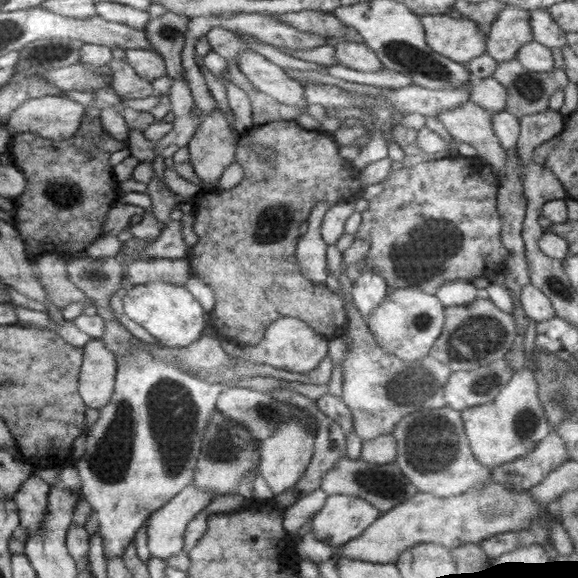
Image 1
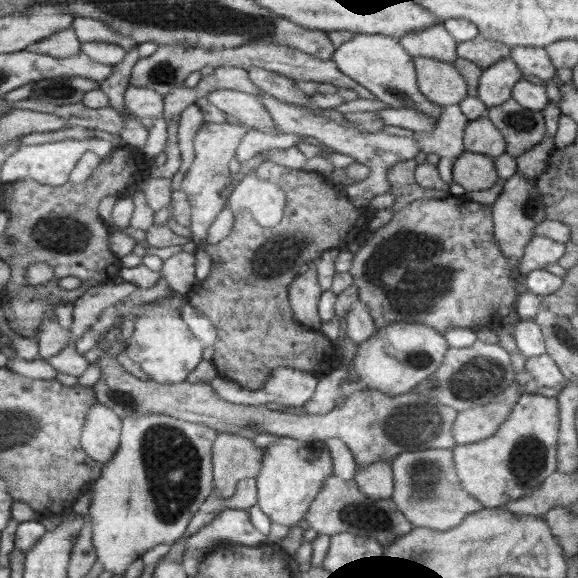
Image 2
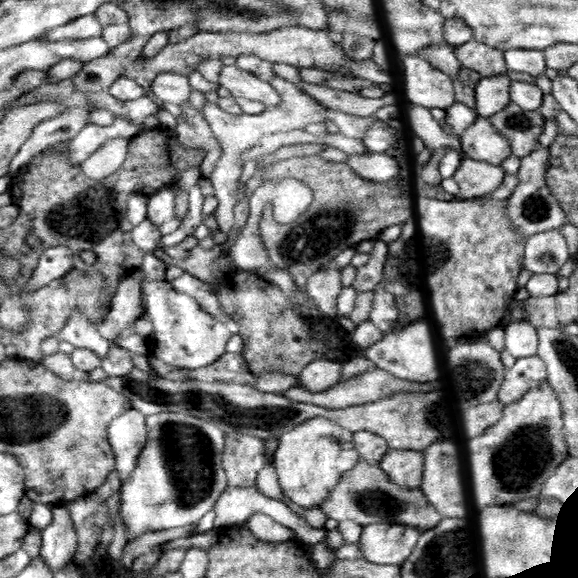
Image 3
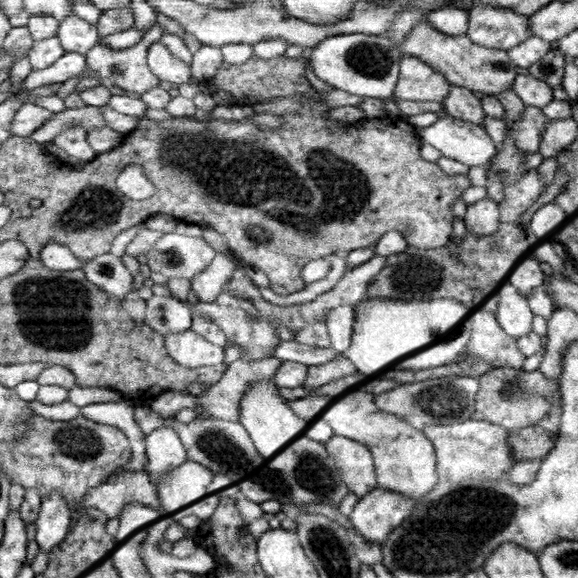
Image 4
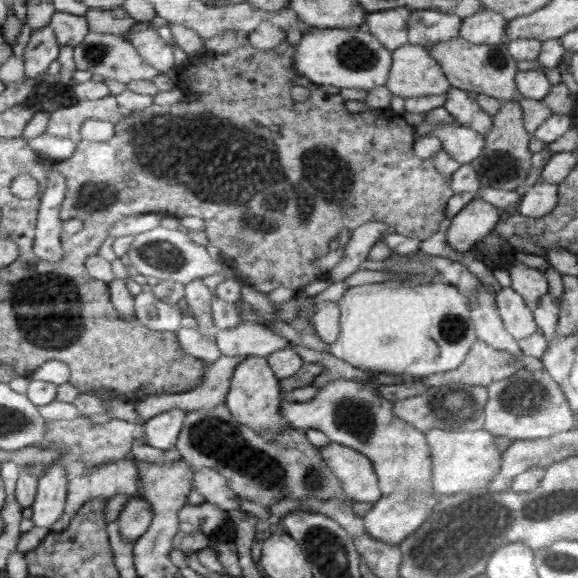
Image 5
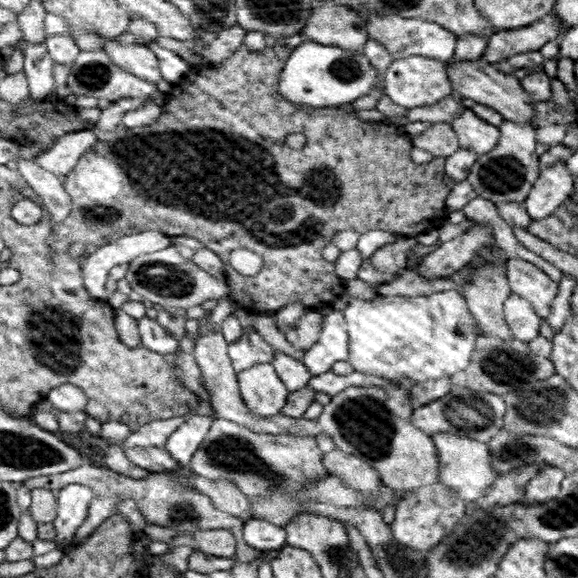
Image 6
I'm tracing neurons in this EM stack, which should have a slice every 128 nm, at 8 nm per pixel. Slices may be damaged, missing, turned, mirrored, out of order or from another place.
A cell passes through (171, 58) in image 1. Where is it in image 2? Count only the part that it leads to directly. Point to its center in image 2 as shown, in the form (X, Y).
(170, 66)

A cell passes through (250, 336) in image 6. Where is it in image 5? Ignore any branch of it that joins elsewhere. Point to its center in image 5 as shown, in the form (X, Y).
(251, 339)

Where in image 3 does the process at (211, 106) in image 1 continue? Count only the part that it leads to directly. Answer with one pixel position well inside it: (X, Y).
(335, 98)

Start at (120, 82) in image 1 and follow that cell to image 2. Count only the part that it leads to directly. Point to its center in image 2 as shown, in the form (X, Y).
(135, 132)

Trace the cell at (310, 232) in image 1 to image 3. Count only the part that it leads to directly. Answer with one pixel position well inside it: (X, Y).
(325, 286)

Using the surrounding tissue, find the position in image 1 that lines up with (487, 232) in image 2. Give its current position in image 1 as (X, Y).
(491, 193)

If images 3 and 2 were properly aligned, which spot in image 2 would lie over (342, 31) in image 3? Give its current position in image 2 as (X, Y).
(306, 39)

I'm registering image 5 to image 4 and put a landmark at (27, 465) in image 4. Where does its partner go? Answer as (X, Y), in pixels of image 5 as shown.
(22, 458)

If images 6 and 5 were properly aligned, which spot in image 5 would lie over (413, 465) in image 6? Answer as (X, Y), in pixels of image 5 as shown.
(399, 454)

